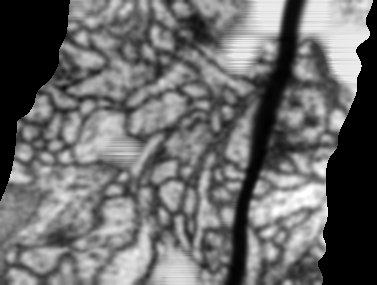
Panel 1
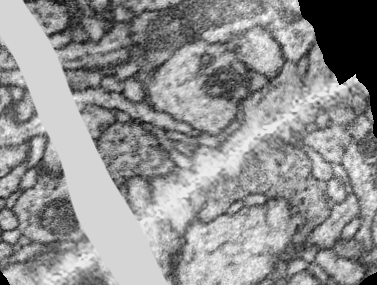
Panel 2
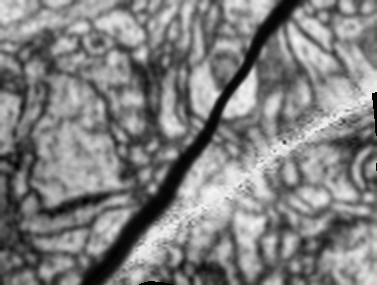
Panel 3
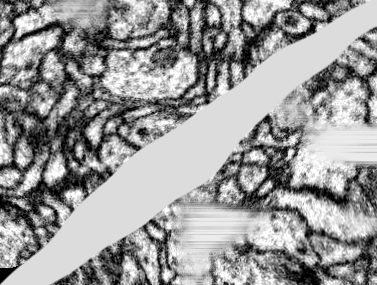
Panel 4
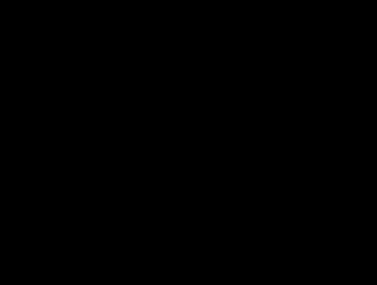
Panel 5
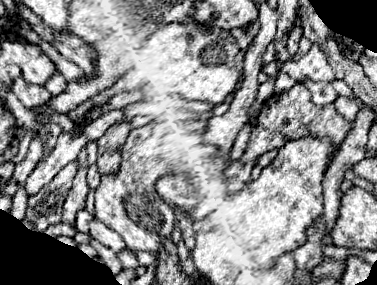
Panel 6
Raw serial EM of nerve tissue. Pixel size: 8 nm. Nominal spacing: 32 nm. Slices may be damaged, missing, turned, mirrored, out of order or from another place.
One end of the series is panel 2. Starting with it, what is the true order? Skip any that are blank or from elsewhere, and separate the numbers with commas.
2, 6, 3, 4, 1

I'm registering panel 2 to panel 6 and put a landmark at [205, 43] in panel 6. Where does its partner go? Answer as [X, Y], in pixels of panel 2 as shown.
[217, 71]

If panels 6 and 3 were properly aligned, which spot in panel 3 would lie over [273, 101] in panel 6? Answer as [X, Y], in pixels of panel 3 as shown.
[140, 78]

